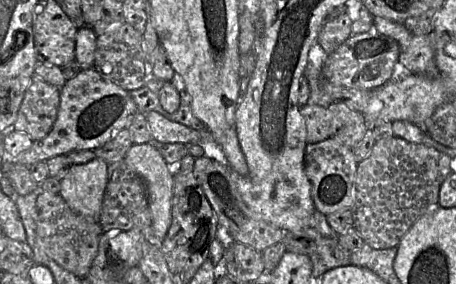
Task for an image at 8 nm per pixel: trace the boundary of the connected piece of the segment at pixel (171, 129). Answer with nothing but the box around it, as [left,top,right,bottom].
[145,111,228,164]

